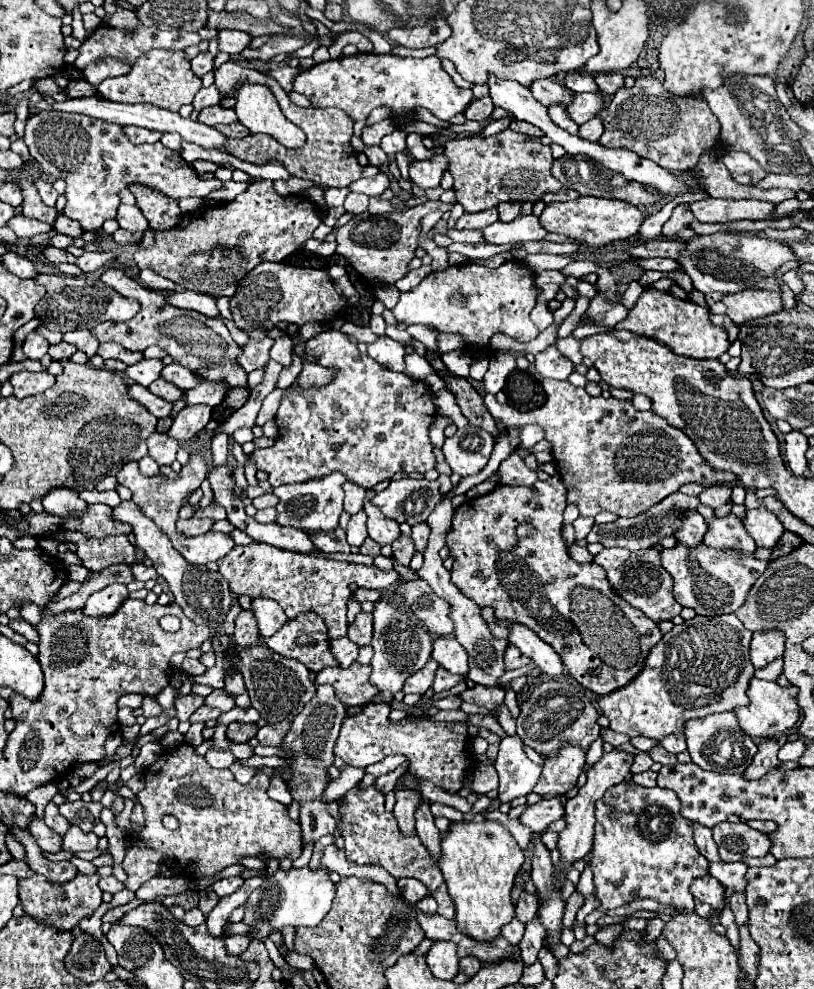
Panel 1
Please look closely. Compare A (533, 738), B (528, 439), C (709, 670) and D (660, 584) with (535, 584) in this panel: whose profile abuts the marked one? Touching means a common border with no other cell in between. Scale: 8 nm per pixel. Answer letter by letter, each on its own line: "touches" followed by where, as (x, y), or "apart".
A: touches (580, 684)
B: apart
C: touches (637, 673)
D: touches (620, 595)

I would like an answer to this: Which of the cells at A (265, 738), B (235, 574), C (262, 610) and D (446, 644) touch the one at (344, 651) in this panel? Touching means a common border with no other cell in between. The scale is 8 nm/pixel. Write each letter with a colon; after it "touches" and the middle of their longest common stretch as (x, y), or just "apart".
A: apart
B: touches (337, 638)
C: apart
D: apart

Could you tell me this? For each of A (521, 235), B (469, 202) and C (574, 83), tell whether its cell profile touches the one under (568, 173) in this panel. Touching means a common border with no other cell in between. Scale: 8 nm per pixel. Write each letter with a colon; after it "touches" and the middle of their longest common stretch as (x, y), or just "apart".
A: apart
B: touches (553, 175)
C: apart

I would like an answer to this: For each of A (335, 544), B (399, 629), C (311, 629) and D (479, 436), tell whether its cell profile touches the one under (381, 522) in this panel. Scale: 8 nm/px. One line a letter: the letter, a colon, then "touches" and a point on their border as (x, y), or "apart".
A: apart
B: apart
C: apart
D: apart

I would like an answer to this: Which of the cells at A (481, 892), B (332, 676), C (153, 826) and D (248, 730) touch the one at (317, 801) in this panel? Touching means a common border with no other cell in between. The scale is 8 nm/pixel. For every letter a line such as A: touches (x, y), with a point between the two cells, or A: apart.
A: apart
B: touches (334, 693)
C: touches (300, 832)
D: apart

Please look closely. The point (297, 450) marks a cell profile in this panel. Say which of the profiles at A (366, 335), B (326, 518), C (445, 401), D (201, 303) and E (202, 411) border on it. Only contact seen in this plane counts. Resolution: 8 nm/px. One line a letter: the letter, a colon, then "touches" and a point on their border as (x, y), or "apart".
A: touches (346, 334)
B: touches (313, 479)
C: touches (433, 403)
D: apart
E: apart

